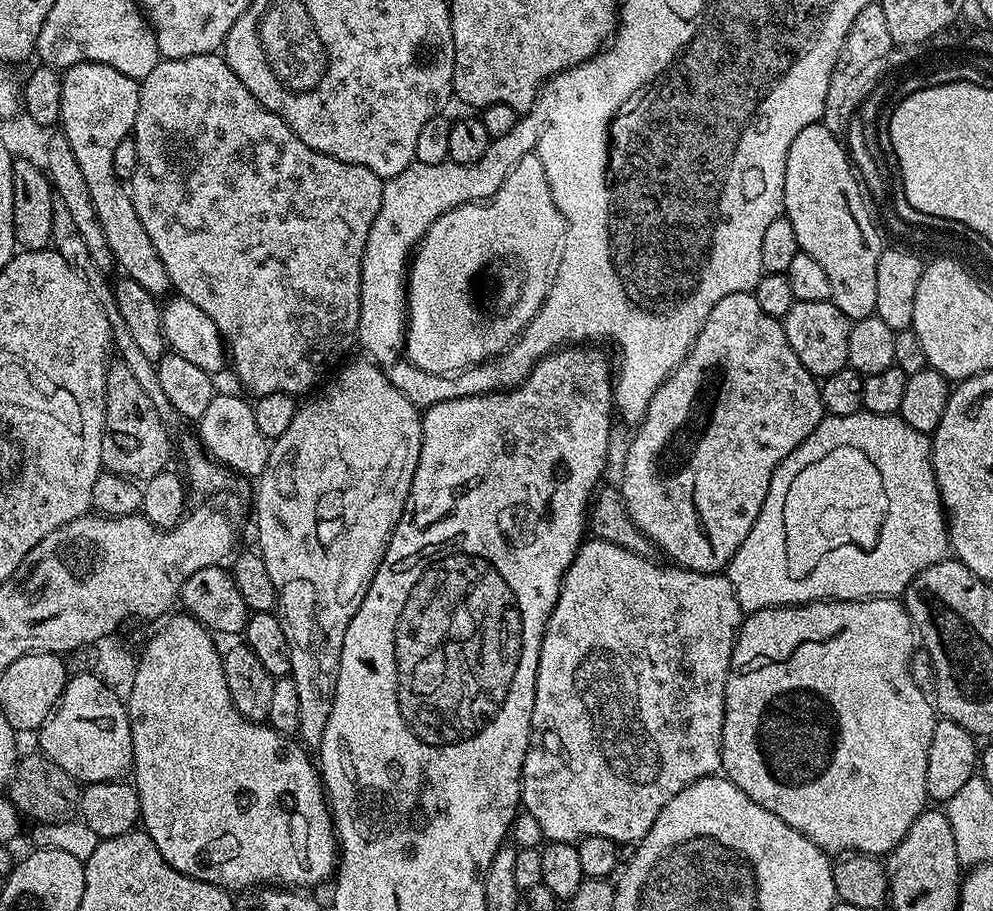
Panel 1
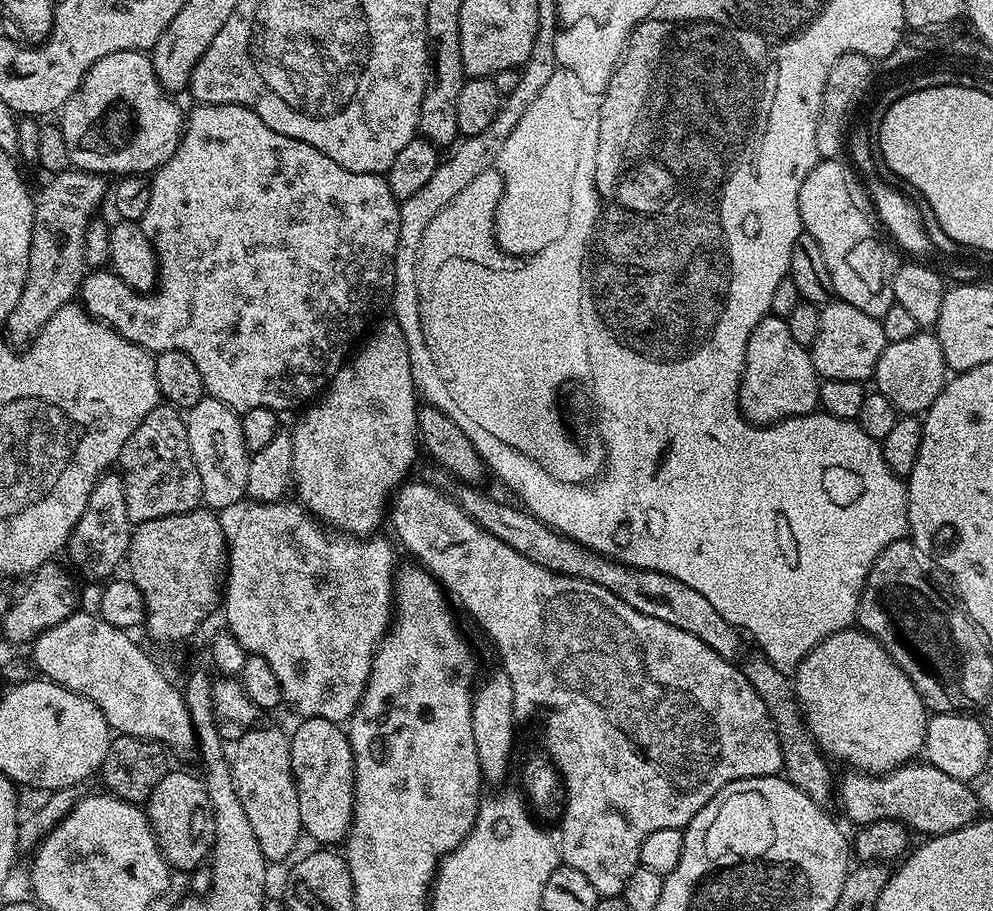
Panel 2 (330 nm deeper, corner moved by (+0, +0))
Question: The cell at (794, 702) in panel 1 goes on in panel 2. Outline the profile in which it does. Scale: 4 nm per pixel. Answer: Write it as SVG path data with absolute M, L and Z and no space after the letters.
M859 627L843 628L841 632L830 634L822 642L818 642L818 646L814 646L814 650L810 650L810 654L806 654L806 658L802 658L802 662L794 669L794 691L808 732L820 747L821 753L833 761L841 760L842 763L848 764L844 766L851 766L857 772L883 774L893 772L894 769L901 768L903 764L915 761L923 753L924 739L930 719L929 709L924 707L924 699L918 694L914 682L910 682L908 675L896 665L894 658L890 658L890 654L878 643L876 637Z

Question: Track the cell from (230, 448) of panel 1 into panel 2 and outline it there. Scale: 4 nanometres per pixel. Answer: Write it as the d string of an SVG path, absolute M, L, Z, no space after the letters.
M205 398L187 409L186 423L190 438L190 454L202 478L203 503L209 509L232 508L248 495L248 462L250 453L242 438L240 416L222 402Z

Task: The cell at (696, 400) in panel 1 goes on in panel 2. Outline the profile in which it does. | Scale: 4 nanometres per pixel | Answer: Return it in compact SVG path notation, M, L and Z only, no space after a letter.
M767 315L754 326L746 346L744 376L740 382L740 412L749 424L779 424L788 416L805 416L817 411L820 380L809 349L790 338L790 326L783 316Z

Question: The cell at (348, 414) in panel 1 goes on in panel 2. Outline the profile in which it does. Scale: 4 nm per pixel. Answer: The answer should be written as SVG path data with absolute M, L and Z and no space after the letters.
M385 320L376 336L367 337L368 345L342 365L319 399L307 409L309 412L297 422L296 429L290 432L294 446L292 479L299 503L329 529L357 538L371 537L383 520L385 523L390 501L396 489L411 477L408 475L416 464L416 448L418 452L418 393L412 381L410 354L395 320Z

